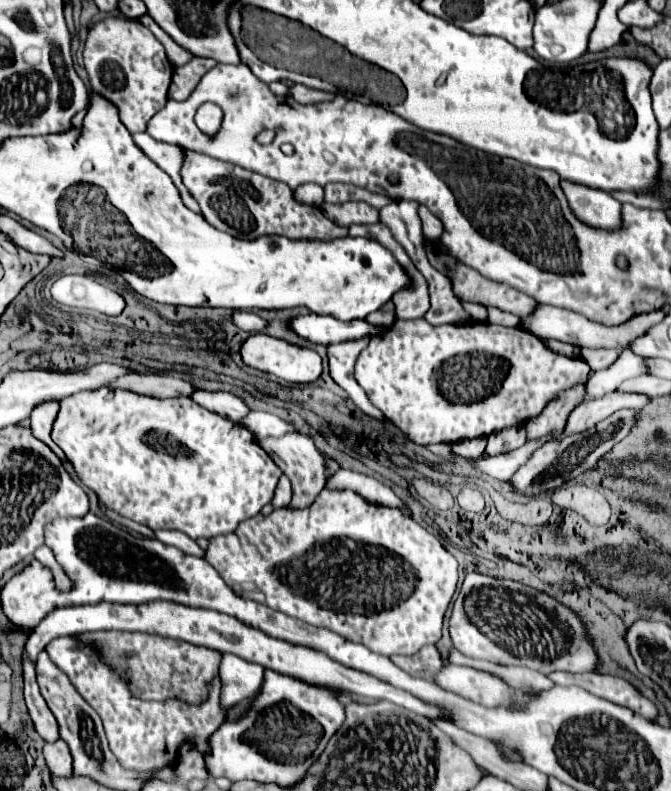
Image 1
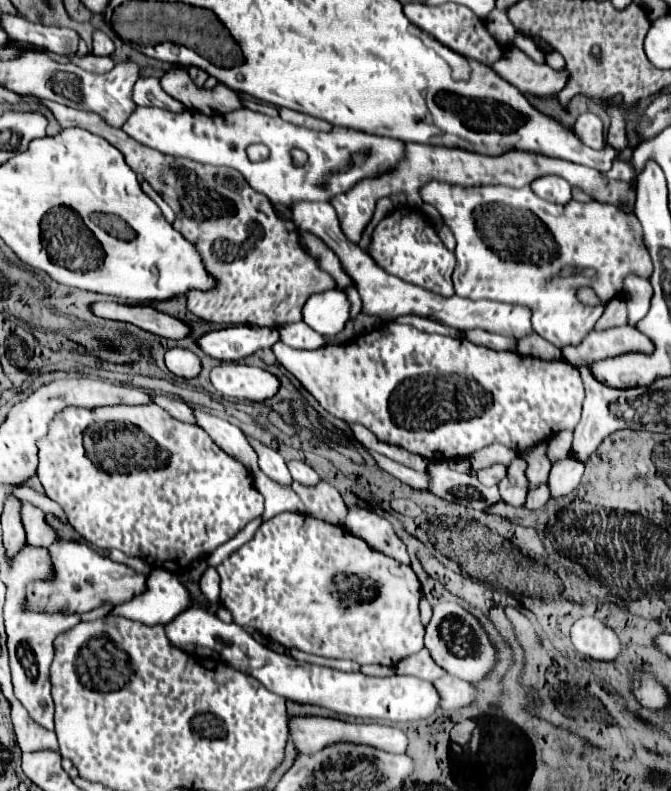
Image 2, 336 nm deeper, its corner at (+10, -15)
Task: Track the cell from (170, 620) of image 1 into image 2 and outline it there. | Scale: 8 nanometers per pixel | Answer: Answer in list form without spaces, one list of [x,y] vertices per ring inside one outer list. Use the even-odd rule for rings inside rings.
[[[164,569],[148,573],[148,587],[144,593],[134,595],[128,603],[118,605],[112,613],[122,615],[144,625],[168,625],[178,613],[190,607],[190,595],[178,577]]]

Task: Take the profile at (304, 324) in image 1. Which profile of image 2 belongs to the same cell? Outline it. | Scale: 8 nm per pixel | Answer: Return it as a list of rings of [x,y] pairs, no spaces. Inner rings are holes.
[[[236,325],[204,333],[196,343],[198,347],[218,361],[238,361],[240,357],[252,355],[258,349],[270,349],[280,335],[276,329]]]

